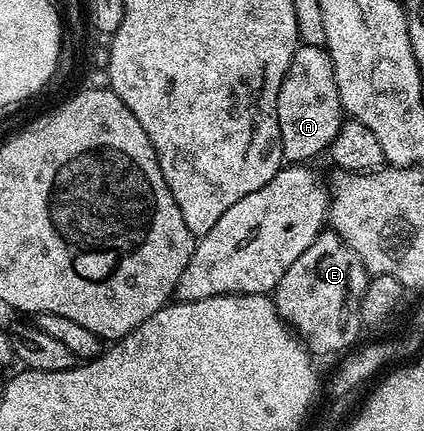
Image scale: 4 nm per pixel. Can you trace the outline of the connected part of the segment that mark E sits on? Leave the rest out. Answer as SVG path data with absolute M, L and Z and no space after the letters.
M323 232L283 272L283 280L279 280L271 295L273 306L314 355L345 352L363 331L361 301L370 277L359 256L338 234Z

